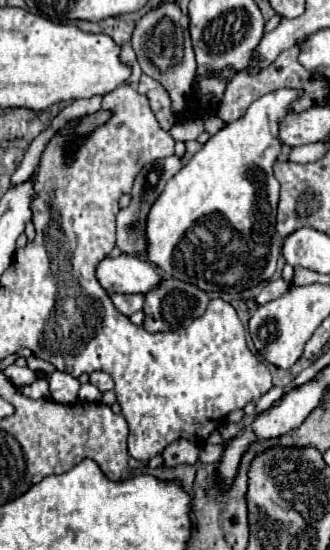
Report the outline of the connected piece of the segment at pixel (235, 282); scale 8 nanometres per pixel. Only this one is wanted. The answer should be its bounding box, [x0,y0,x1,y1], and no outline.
[147,89,303,293]

